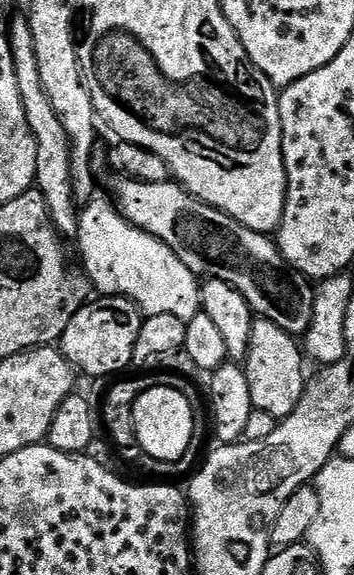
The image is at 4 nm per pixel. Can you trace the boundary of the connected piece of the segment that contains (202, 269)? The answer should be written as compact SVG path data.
M116 178L112 184L110 196L125 220L138 226L142 231L149 232L166 246L170 246L170 250L174 250L174 254L178 254L178 258L186 262L186 266L196 277L221 280L234 286L234 290L238 290L238 294L246 298L246 302L252 307L257 317L274 322L274 326L282 326L282 330L286 330L292 336L300 338L307 332L314 318L316 289L313 281L300 272L295 272L285 262L271 235L242 226L212 204L202 202L197 196L191 196L182 185L171 179L162 182L146 182L131 178Z

